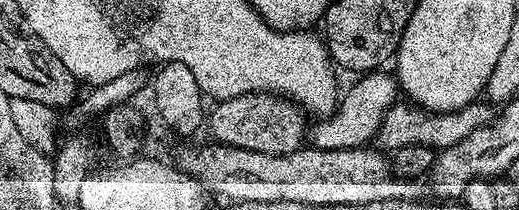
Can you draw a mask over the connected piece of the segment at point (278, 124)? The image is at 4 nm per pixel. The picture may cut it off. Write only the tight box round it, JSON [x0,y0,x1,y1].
[208,93,306,156]

